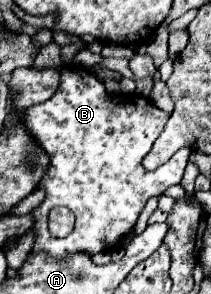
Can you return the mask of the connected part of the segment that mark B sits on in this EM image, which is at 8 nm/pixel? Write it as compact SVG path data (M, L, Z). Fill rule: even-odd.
M72 66L60 70L60 86L54 96L42 104L24 110L20 116L20 124L50 156L48 170L38 184L38 188L46 192L46 198L30 212L30 216L34 218L32 232L36 234L32 254L44 252L56 260L64 260L74 254L94 256L112 246L118 246L122 236L132 232L146 200L156 196L158 192L164 192L172 184L180 184L184 168L188 164L188 156L192 152L188 148L178 150L164 166L156 168L154 172L148 172L142 166L142 158L150 152L154 140L164 130L168 116L170 114L156 108L148 98L142 98L138 94L108 94L102 80L96 74L88 72L88 68ZM56 206L66 206L76 216L76 226L66 238L54 238L48 232L48 212Z

